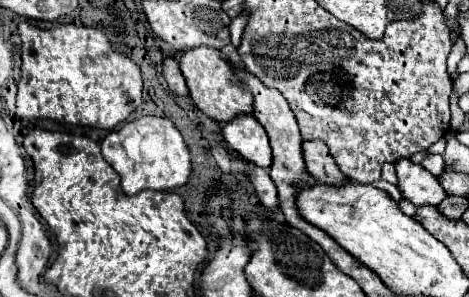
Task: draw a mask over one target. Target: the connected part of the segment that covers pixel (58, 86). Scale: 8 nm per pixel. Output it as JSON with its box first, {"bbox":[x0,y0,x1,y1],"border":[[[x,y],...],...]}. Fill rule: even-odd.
{"bbox":[16,24,142,130],"border":[[[20,24],[18,32],[22,38],[22,78],[16,94],[18,118],[50,118],[69,125],[114,130],[142,102],[140,68],[128,56],[114,52],[100,30],[76,24],[42,30]]]}

